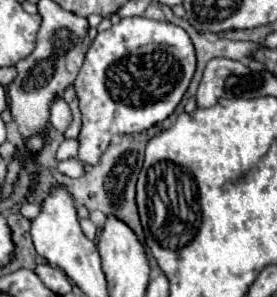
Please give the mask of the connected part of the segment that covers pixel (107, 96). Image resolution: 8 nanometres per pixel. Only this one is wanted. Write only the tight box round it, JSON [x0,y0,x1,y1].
[73,16,195,166]

